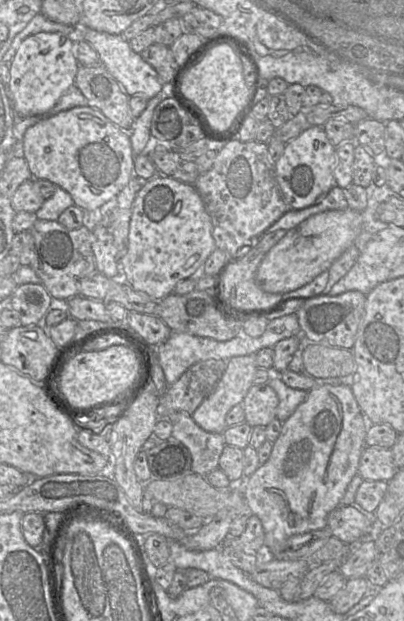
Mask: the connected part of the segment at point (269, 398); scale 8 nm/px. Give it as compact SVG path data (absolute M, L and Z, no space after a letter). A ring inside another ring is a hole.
M268 383L253 384L242 401L246 423L266 427L276 418L278 404L278 396Z

